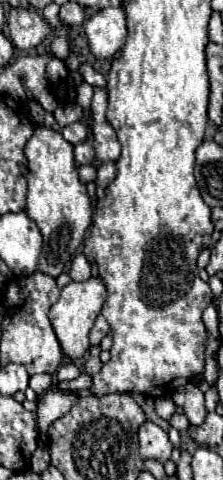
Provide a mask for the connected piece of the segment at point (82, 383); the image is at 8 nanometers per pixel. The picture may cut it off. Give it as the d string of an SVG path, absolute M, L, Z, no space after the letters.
M82 373L78 379L72 381L60 381L60 389L88 389L92 385L92 377Z

